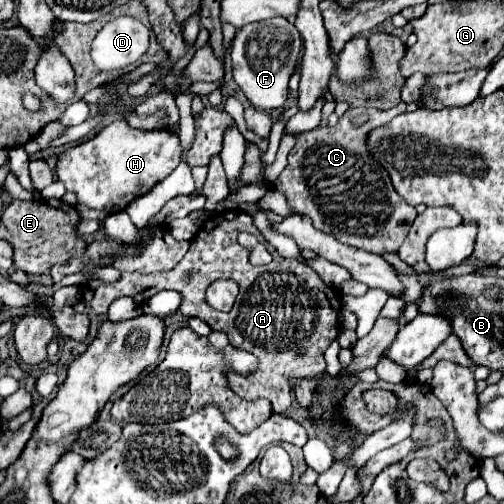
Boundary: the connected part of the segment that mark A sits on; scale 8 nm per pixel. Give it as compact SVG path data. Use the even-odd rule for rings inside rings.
M240 209L214 213L204 221L200 231L192 239L186 257L174 269L152 275L132 271L122 273L122 277L114 283L98 281L88 305L94 313L106 313L108 305L118 297L132 297L136 301L140 297L144 303L156 291L180 291L182 315L198 317L212 329L224 331L234 347L242 347L260 359L258 371L250 377L242 377L232 371L228 373L232 389L236 389L236 393L248 401L266 397L272 403L274 413L286 413L286 409L294 401L294 383L300 379L316 379L326 373L324 351L342 331L340 291L326 285L320 275L312 271L312 267L298 263L296 259L280 257L278 251L260 233L258 239L266 245L274 259L268 265L252 265L246 257L246 249L236 241L236 235L240 231L258 233L254 227L254 219L248 213ZM188 271L194 271L194 275L186 277ZM212 279L234 279L240 285L240 293L230 313L208 307L206 289L210 287Z

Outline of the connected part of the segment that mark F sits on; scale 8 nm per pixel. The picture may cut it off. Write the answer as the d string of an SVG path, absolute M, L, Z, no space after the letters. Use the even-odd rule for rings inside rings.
M274 17L260 23L250 23L236 31L230 59L232 59L232 75L238 87L244 91L248 101L260 111L276 111L282 109L288 101L288 81L298 67L302 51L302 39L296 27L284 19Z

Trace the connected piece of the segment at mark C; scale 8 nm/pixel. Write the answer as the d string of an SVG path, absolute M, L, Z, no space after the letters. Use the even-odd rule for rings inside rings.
M414 73L406 79L406 85L402 87L402 101L396 107L392 107L388 111L348 109L334 127L318 127L308 133L300 133L294 149L288 155L286 171L282 171L280 179L272 185L272 189L286 195L294 213L310 217L316 229L320 229L324 233L332 233L336 239L340 239L340 243L356 247L356 249L364 249L370 253L378 253L378 255L398 253L400 245L404 243L404 239L408 235L408 227L412 227L412 221L416 219L418 213L416 213L416 207L412 207L412 205L404 203L404 199L400 199L400 195L392 187L388 171L370 157L370 153L364 147L364 141L372 129L382 127L388 121L392 121L396 115L404 113L410 103L418 103L420 93L424 89L424 83L426 83L426 75ZM358 115L366 115L368 121L364 125L354 125L352 119Z

